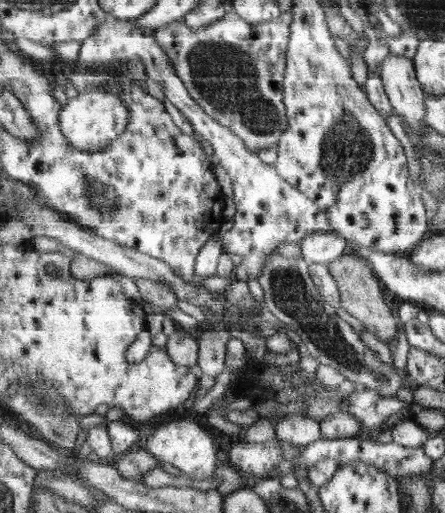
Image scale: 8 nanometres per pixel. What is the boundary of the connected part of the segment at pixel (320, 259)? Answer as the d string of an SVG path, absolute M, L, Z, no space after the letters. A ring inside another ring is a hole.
M318 231L298 240L302 259L309 263L328 263L339 259L350 250L345 237L336 233Z

